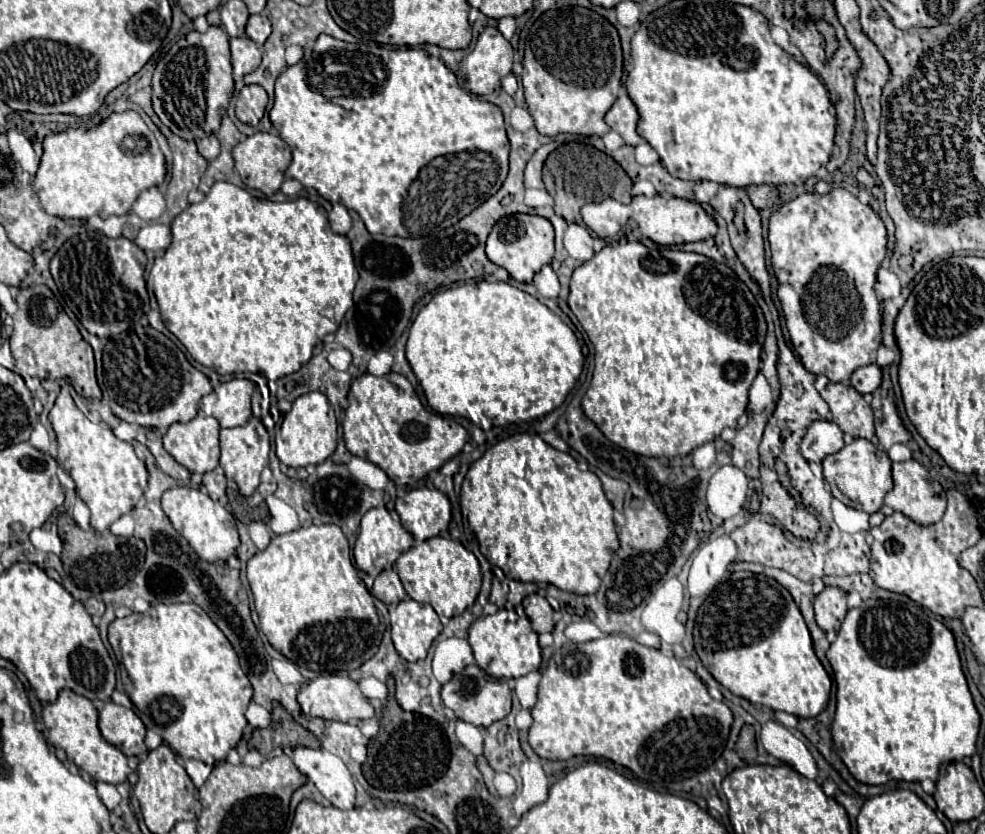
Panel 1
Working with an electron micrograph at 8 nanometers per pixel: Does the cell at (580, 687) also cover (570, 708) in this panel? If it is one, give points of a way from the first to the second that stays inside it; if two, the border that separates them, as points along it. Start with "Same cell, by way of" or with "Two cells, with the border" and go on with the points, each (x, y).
Same cell, by way of (568, 706)

